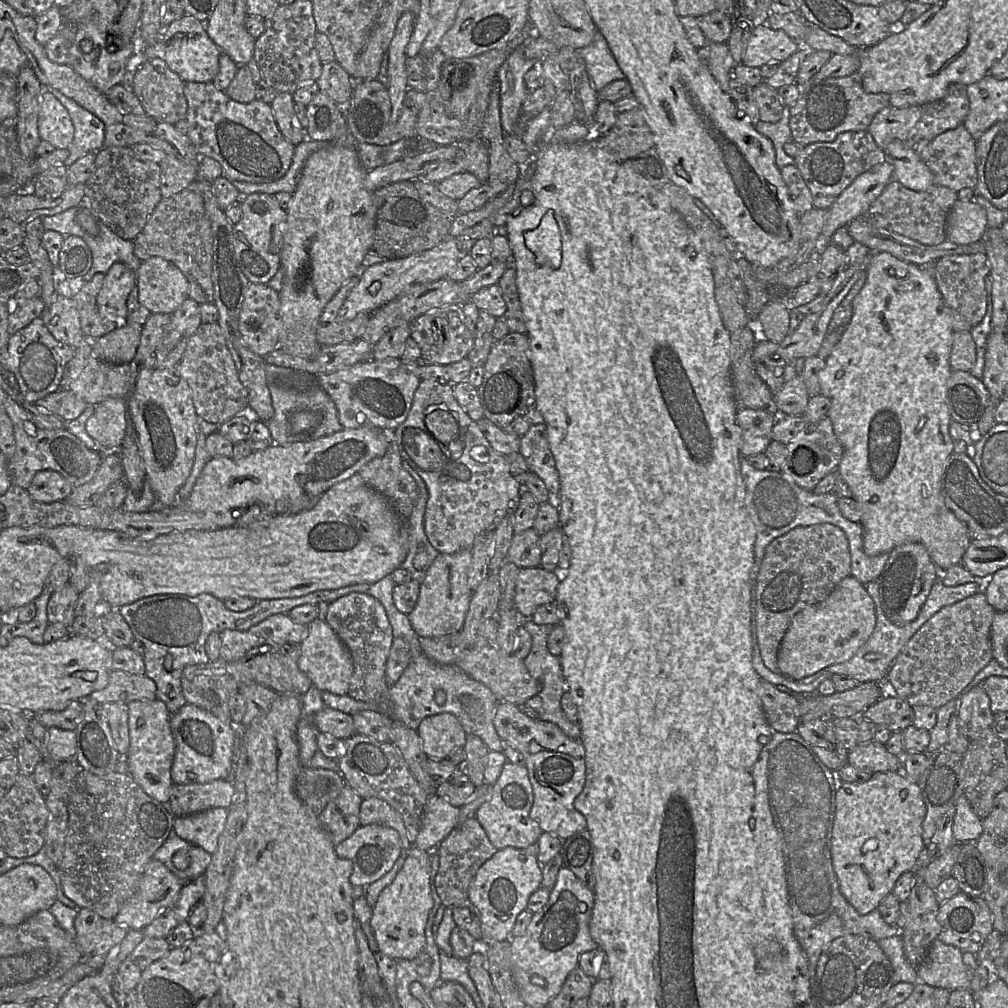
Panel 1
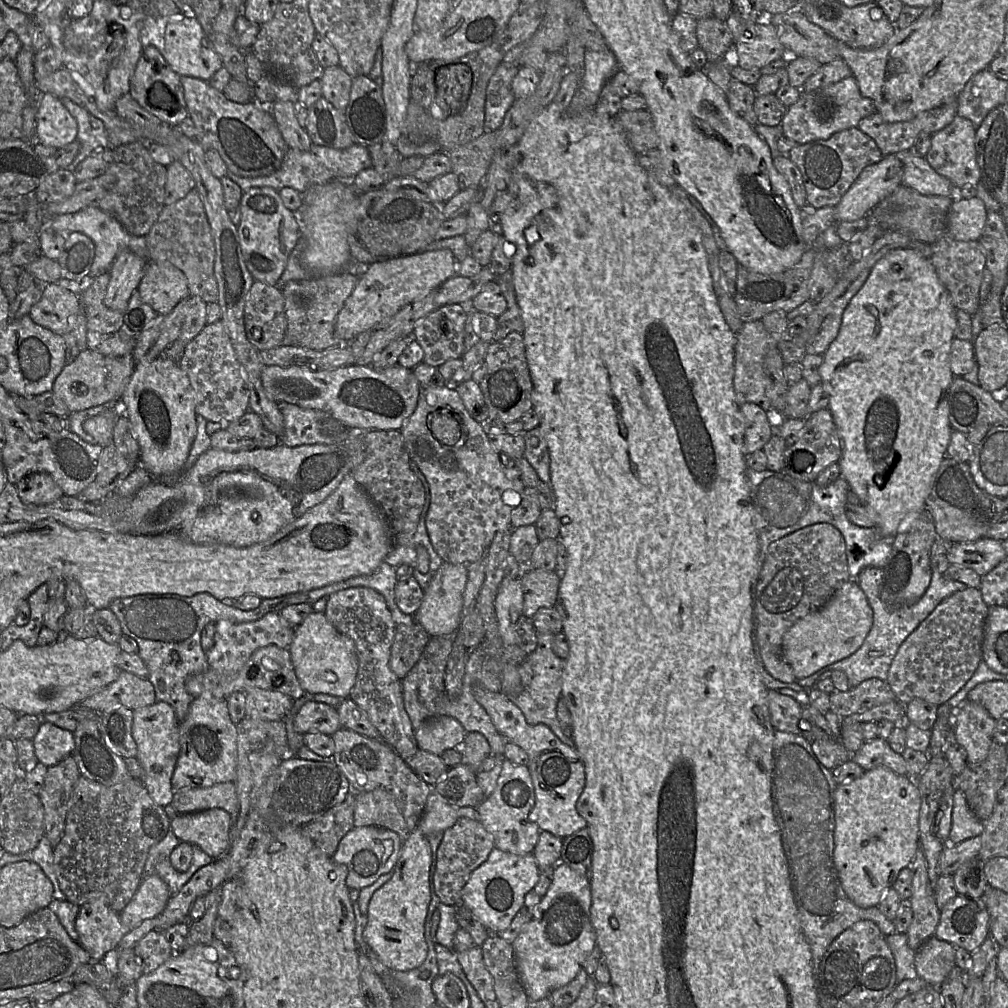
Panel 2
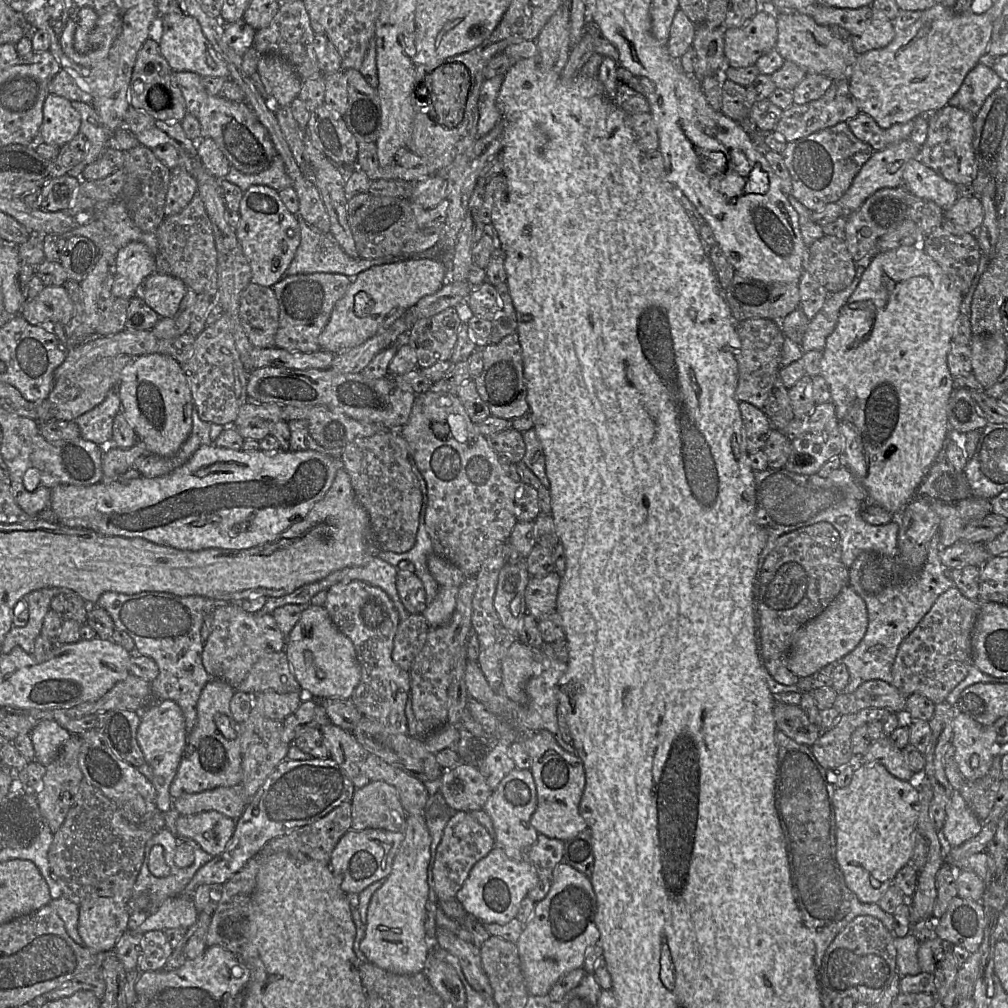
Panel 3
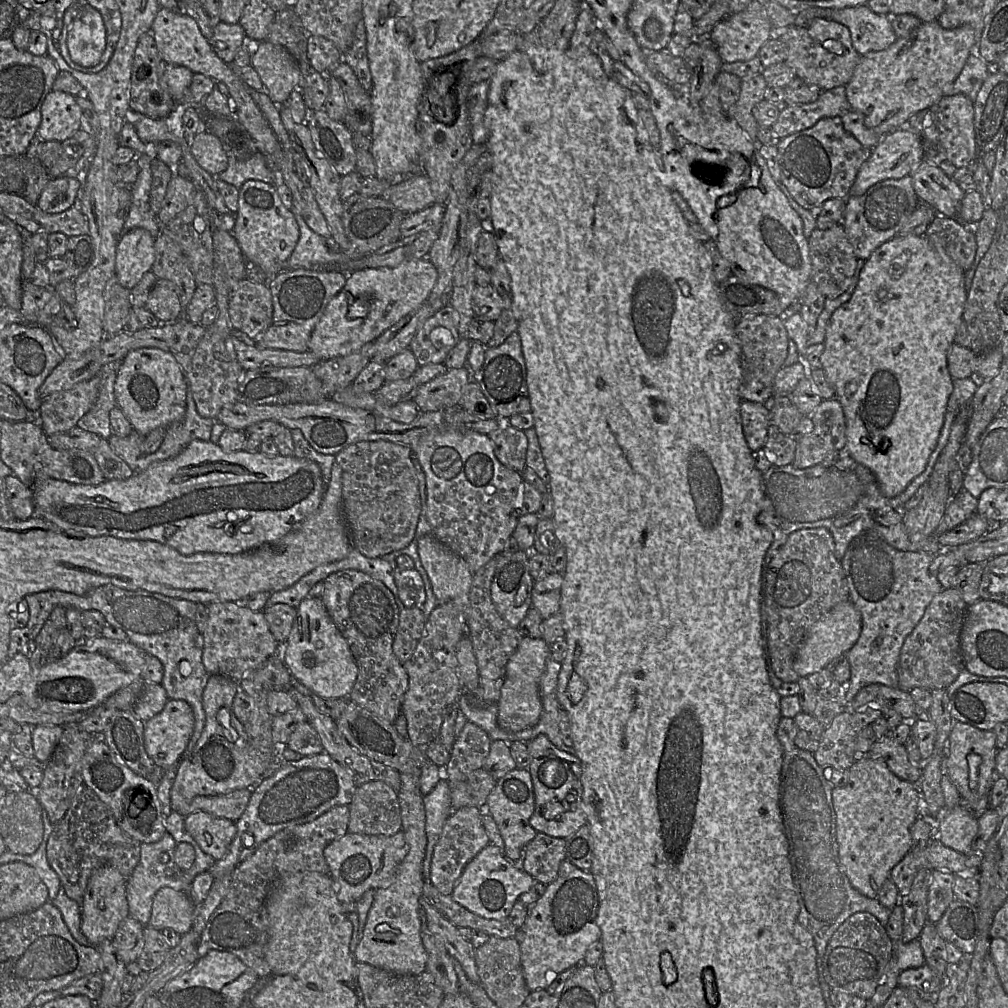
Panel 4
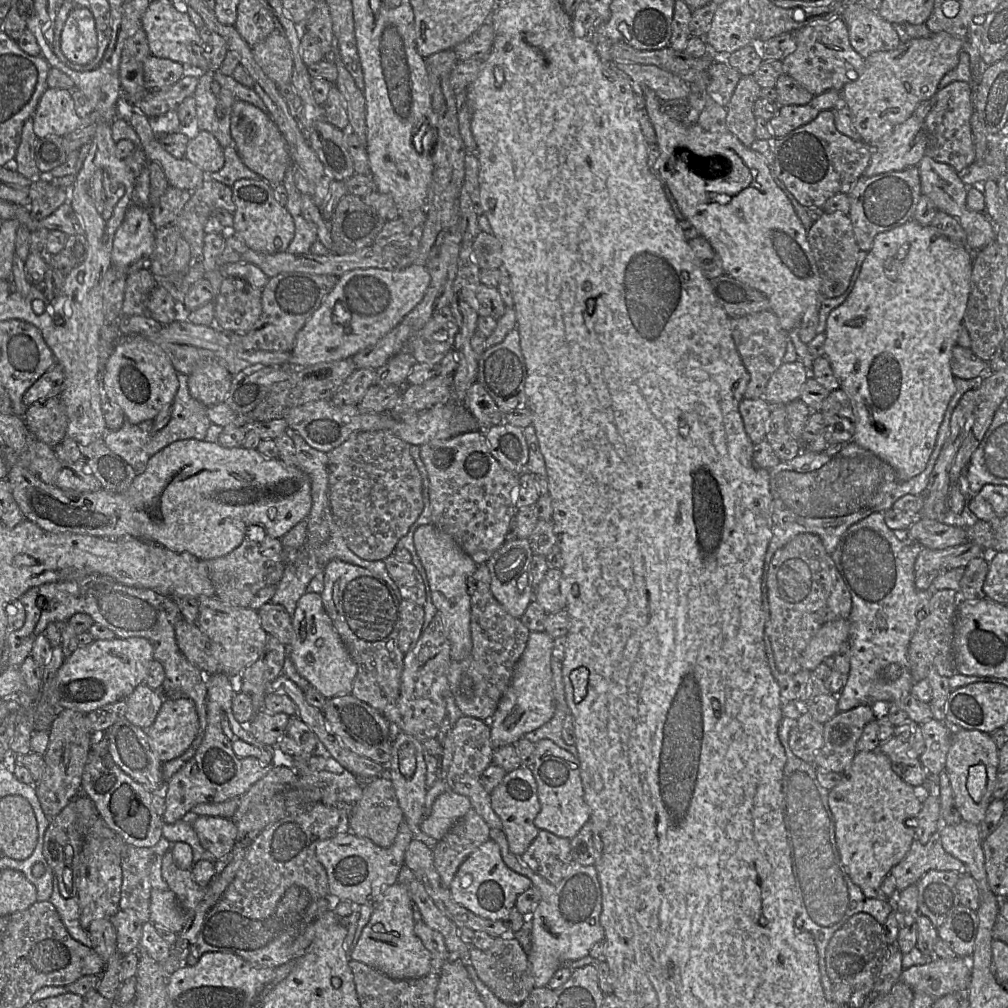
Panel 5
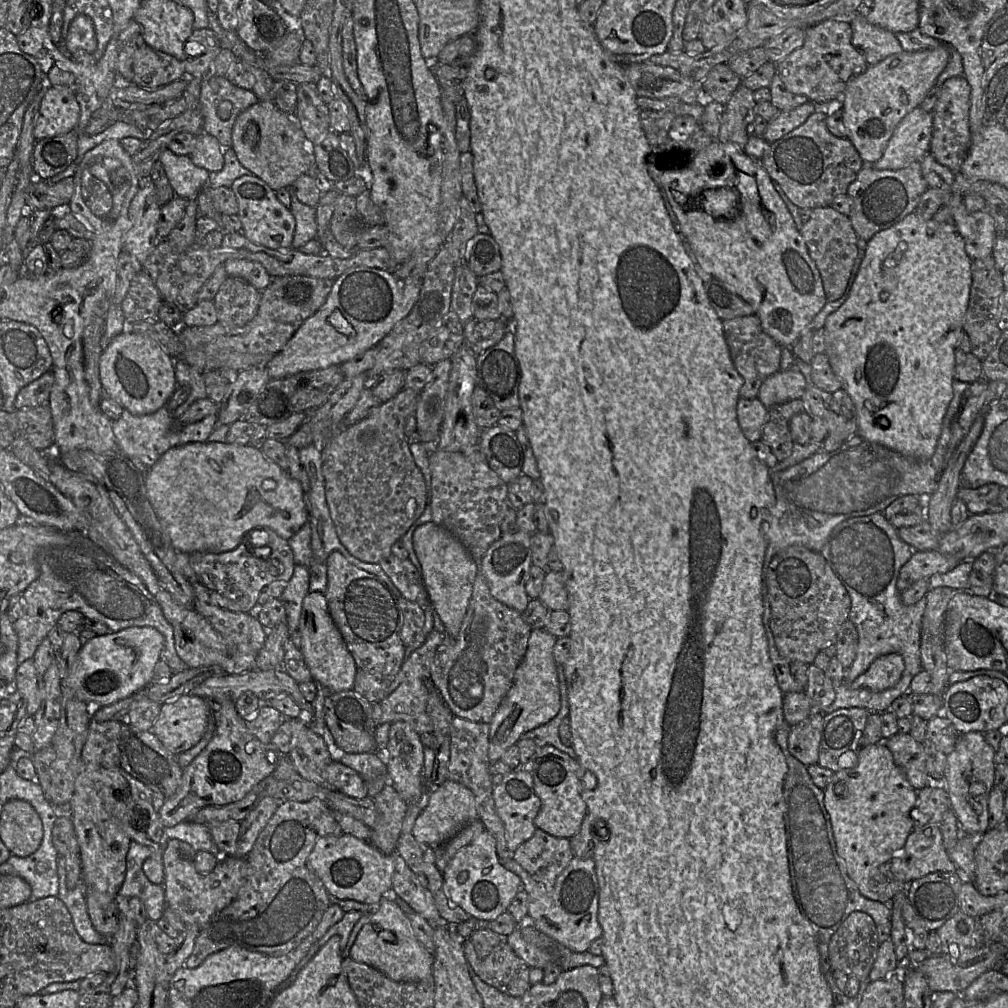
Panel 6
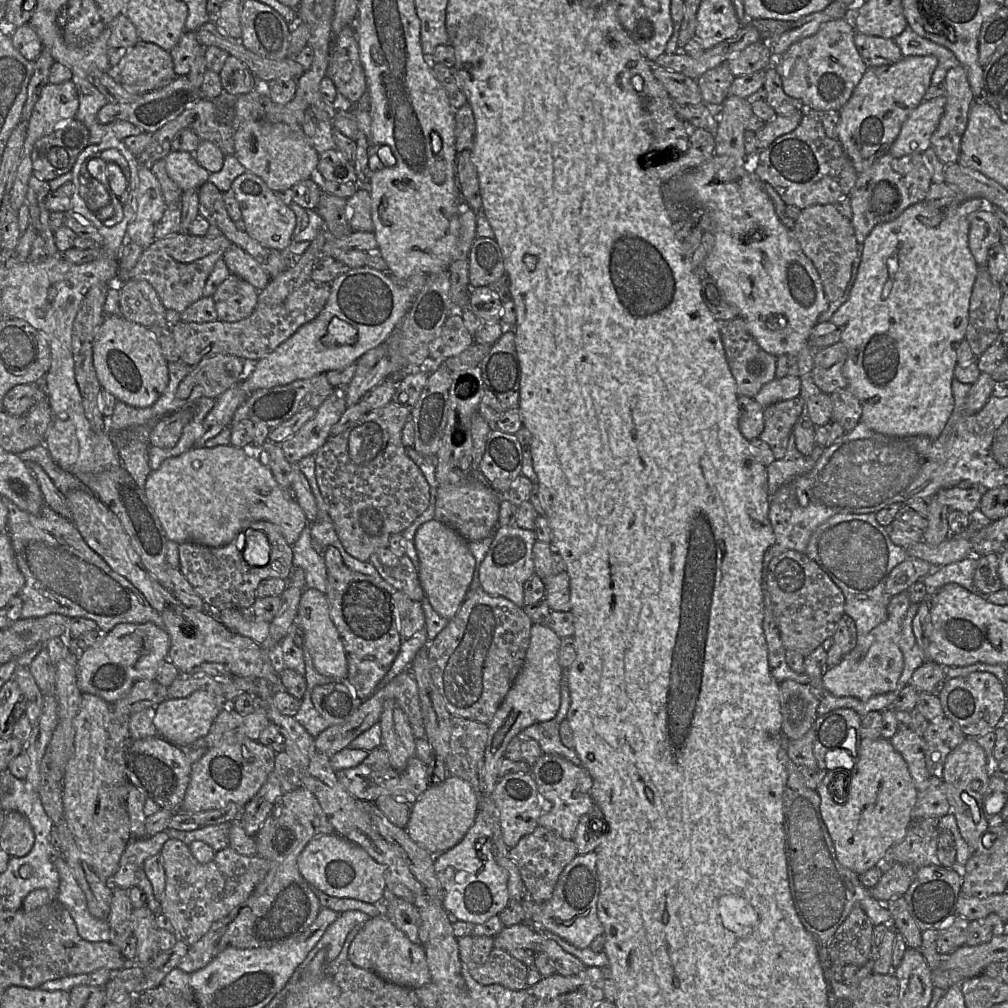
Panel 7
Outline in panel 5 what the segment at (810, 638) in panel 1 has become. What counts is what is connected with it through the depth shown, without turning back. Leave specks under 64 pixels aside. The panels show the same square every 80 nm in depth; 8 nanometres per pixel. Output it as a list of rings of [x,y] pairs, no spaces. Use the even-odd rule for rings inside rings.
[[[837,619],[823,624],[811,638],[801,656],[801,669],[813,671],[825,658],[833,657],[841,645],[849,640],[848,619]]]

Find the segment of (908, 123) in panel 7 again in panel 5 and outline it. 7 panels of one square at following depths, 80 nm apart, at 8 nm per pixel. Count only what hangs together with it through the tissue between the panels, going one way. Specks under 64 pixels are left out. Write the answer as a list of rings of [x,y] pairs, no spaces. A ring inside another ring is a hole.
[[[911,116],[896,126],[892,133],[872,150],[863,176],[872,177],[915,167],[925,156],[925,149],[924,122]]]

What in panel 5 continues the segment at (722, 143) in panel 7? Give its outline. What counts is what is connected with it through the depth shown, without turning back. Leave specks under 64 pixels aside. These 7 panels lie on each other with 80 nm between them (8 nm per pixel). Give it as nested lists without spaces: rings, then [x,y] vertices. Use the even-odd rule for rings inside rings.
[[[742,76],[726,107],[726,130],[735,135],[745,146],[756,140],[754,103],[760,98],[761,87],[751,76]]]

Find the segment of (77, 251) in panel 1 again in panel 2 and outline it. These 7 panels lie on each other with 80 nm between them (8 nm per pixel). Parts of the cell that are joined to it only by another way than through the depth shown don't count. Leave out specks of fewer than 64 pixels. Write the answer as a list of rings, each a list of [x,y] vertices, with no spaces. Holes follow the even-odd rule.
[[[72,232],[66,235],[64,249],[58,258],[63,280],[87,282],[95,257],[95,245],[86,235]]]

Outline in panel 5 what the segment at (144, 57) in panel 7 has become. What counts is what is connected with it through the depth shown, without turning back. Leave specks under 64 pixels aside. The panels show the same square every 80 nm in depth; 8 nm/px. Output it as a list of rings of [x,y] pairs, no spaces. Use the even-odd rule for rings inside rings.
[[[150,55],[144,62],[144,81],[149,90],[169,87],[178,82],[188,68],[181,63]]]

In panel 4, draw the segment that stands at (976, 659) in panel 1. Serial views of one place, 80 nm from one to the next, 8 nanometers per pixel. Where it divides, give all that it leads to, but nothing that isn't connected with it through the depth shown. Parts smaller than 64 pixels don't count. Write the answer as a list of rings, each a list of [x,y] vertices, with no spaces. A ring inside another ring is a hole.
[[[956,588],[936,594],[912,633],[905,639],[897,665],[898,689],[947,689],[964,668],[960,634],[968,605]]]

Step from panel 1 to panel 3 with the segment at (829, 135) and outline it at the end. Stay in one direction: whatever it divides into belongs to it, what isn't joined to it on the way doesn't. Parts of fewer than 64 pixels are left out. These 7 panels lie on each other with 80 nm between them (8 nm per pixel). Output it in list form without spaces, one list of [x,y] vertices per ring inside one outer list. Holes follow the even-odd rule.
[[[842,79],[833,82],[821,98],[802,105],[792,104],[783,110],[774,130],[780,138],[788,143],[835,126],[839,122],[847,122],[860,113],[857,104],[850,94],[848,79]]]

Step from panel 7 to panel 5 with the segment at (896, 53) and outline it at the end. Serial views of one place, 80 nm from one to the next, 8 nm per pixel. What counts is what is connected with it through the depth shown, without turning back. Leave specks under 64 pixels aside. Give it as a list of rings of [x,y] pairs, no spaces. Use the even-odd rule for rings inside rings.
[[[857,2],[848,7],[841,18],[847,25],[851,46],[863,59],[874,52],[895,50],[901,43],[893,25],[877,12],[866,7],[863,2]]]

